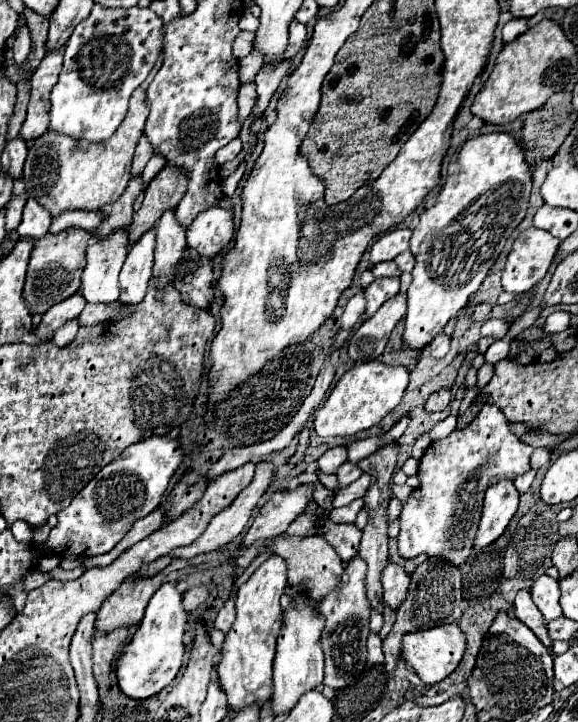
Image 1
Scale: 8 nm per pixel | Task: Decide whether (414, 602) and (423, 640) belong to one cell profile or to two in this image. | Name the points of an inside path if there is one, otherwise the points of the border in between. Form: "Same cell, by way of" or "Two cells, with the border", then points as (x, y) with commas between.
Two cells, with the border (400, 658), (401, 641), (405, 633), (432, 629), (433, 627), (438, 627), (439, 625), (446, 625), (457, 622)

